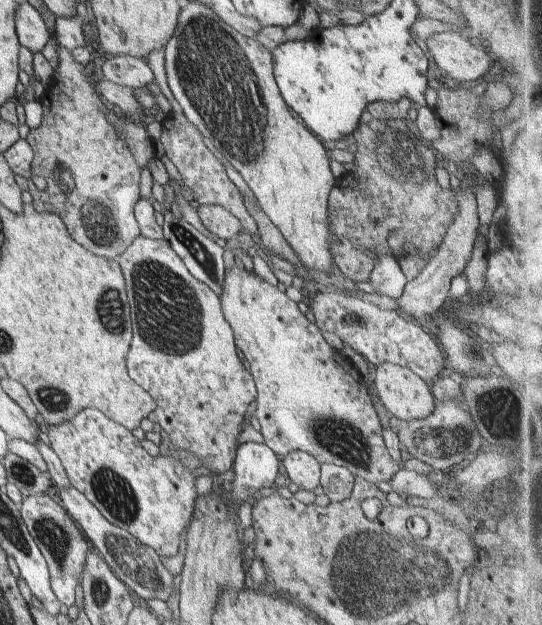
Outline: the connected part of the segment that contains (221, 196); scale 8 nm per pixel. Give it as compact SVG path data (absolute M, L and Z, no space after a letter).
M183 112L171 113L161 123L162 134L160 141L165 148L167 158L177 168L181 175L181 181L193 191L195 206L220 206L227 209L241 223L242 231L251 237L258 235L256 221L249 215L245 208L241 191L231 182L227 176L225 166L209 150L203 141L203 137L196 125L184 115Z

